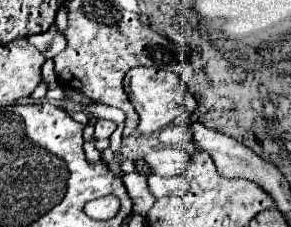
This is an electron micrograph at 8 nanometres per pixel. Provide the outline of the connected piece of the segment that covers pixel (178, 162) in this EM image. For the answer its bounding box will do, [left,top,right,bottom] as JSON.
[146,148,190,176]

